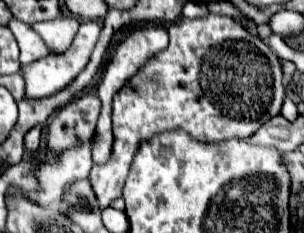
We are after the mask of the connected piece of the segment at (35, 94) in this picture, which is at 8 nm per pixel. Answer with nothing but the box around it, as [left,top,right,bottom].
[21,21,101,101]

